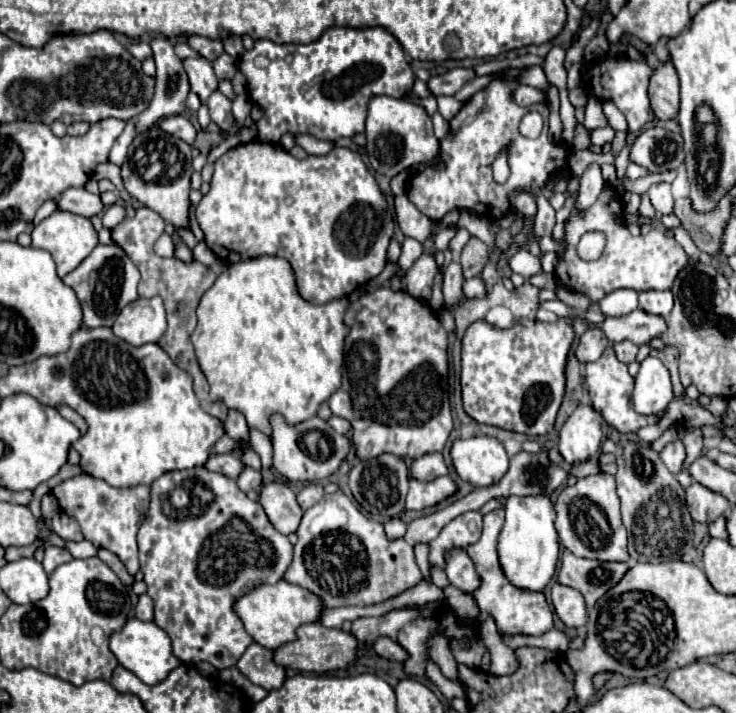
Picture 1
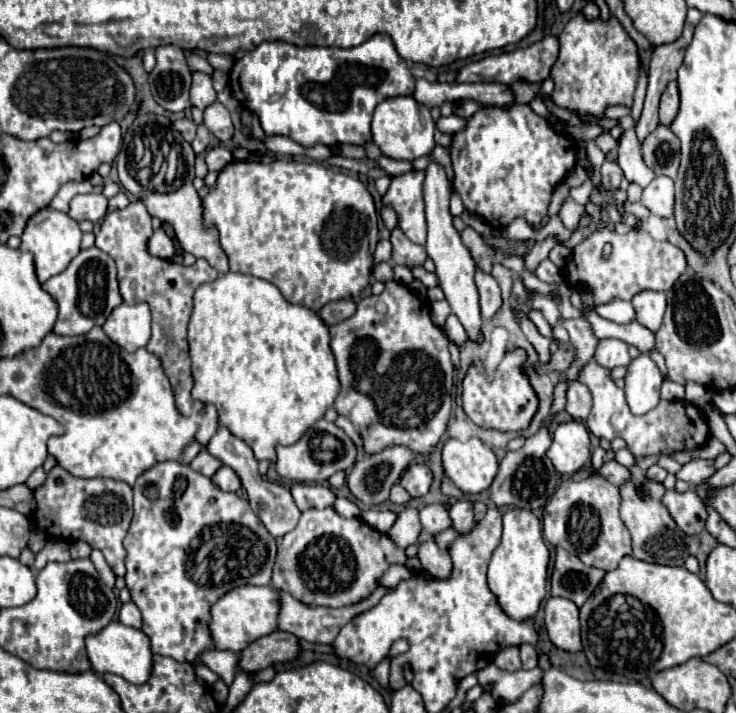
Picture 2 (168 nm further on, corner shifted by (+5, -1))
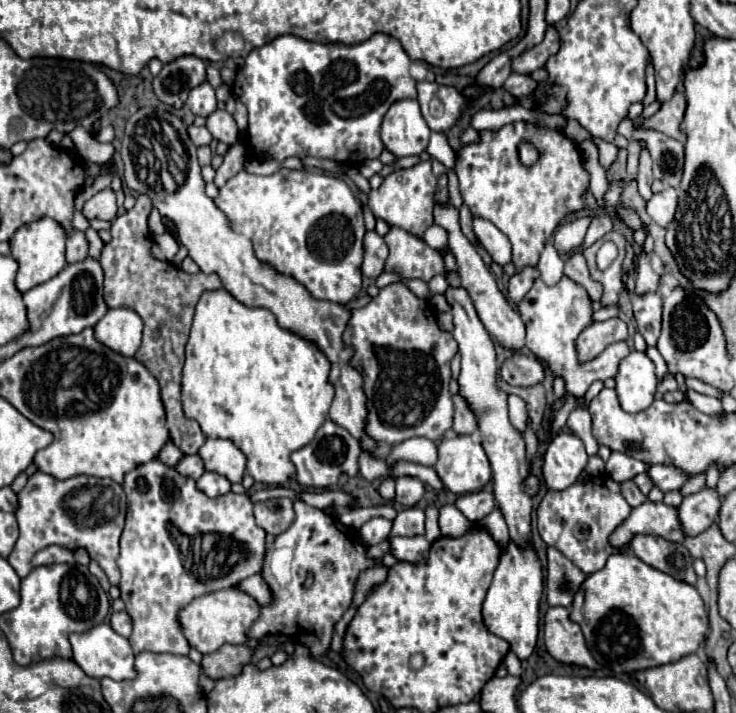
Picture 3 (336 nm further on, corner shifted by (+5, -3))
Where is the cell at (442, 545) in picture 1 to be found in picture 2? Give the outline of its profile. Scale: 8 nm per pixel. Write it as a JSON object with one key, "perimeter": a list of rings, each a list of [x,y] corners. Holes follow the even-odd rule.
{"perimeter":[[[459,499],[449,507],[453,527],[457,533],[469,533],[475,527],[473,521],[473,503],[469,499]]]}

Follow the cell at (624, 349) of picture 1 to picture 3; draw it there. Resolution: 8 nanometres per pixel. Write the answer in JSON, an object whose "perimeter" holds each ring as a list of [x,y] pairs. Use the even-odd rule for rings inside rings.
{"perimeter":[[[563,277],[557,285],[549,287],[541,279],[535,279],[531,291],[521,299],[519,303],[521,319],[527,327],[527,341],[525,345],[533,351],[535,357],[539,357],[545,365],[551,367],[553,375],[561,375],[565,379],[565,387],[571,395],[581,397],[589,389],[589,385],[597,379],[605,381],[609,377],[615,377],[619,371],[621,359],[629,355],[629,347],[625,341],[611,343],[601,355],[597,355],[593,361],[579,365],[577,353],[575,353],[575,339],[579,333],[593,322],[591,301],[587,291],[571,281],[569,277]]]}

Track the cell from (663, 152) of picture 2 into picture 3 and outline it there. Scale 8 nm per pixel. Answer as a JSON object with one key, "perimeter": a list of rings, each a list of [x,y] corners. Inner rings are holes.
{"perimeter":[[[641,131],[641,139],[653,157],[653,175],[665,185],[677,187],[683,173],[683,143],[661,131]]]}

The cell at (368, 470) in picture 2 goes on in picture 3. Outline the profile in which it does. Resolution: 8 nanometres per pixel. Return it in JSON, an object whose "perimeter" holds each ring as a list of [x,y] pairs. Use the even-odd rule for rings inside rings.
{"perimeter":[[[423,437],[407,439],[399,445],[393,445],[389,455],[385,457],[385,463],[389,467],[395,465],[397,461],[409,461],[409,463],[421,463],[433,467],[437,463],[437,445]]]}

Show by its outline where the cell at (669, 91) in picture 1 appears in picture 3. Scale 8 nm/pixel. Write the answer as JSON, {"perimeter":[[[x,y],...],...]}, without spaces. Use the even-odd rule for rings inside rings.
{"perimeter":[[[681,85],[675,89],[673,97],[669,101],[665,101],[653,117],[641,121],[641,123],[645,123],[645,129],[655,129],[655,131],[661,131],[673,139],[683,141],[683,133],[679,131],[679,123],[685,113],[685,95],[679,89],[681,89]]]}

